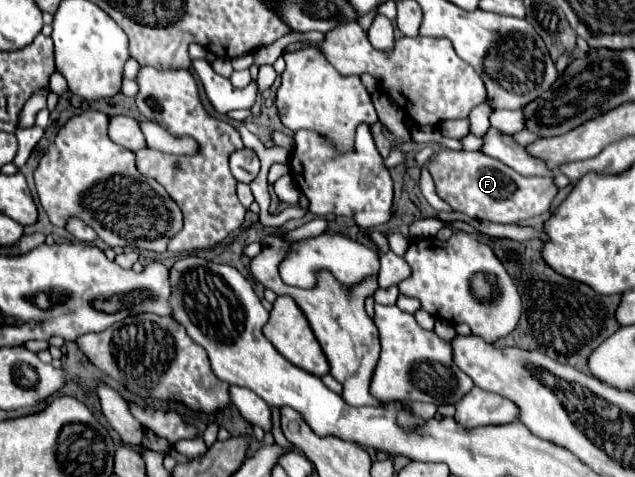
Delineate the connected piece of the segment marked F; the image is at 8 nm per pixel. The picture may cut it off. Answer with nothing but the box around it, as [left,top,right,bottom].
[427,150,559,224]

